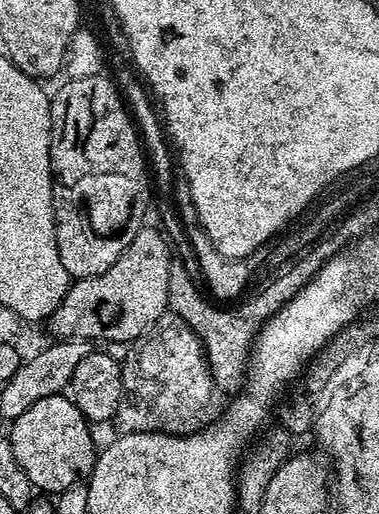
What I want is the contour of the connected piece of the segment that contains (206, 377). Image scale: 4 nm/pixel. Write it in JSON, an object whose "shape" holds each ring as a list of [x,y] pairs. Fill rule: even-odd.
{"shape":[[[164,314],[138,341],[135,357],[123,370],[123,400],[115,411],[114,427],[125,432],[168,432],[189,436],[214,424],[221,416],[220,393],[207,363],[207,354],[198,334],[185,319]]]}

